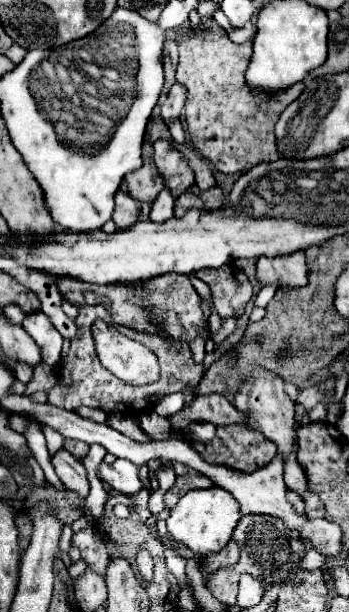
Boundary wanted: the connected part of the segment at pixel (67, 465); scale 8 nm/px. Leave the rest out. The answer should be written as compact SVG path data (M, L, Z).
M59 449L53 457L51 457L51 465L57 473L57 477L61 479L61 483L77 493L81 493L81 497L87 497L89 493L89 481L87 481L87 473L83 463L73 457L67 449Z

